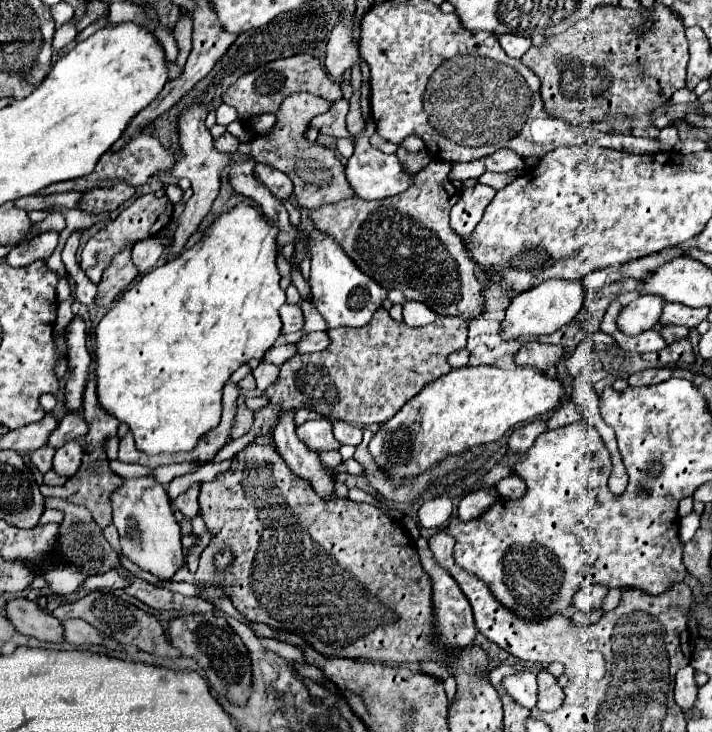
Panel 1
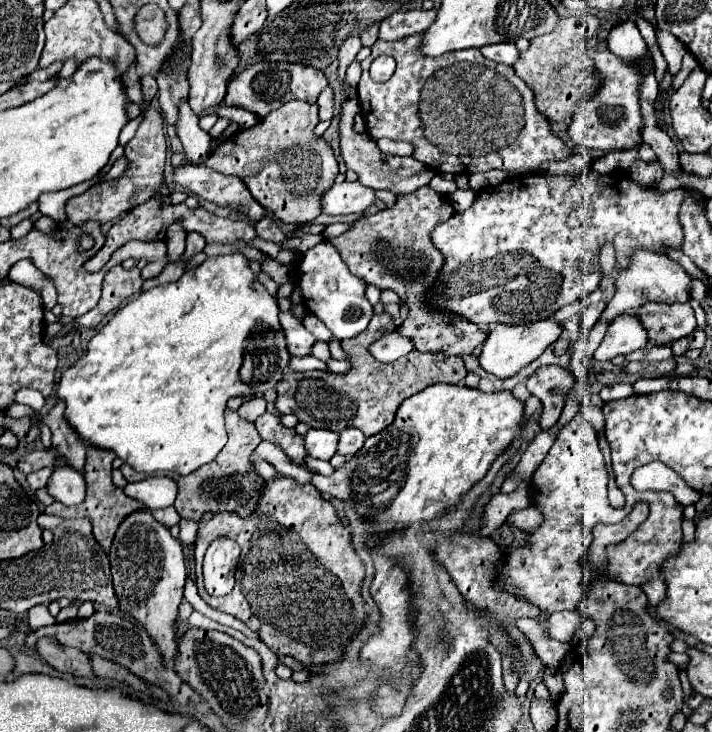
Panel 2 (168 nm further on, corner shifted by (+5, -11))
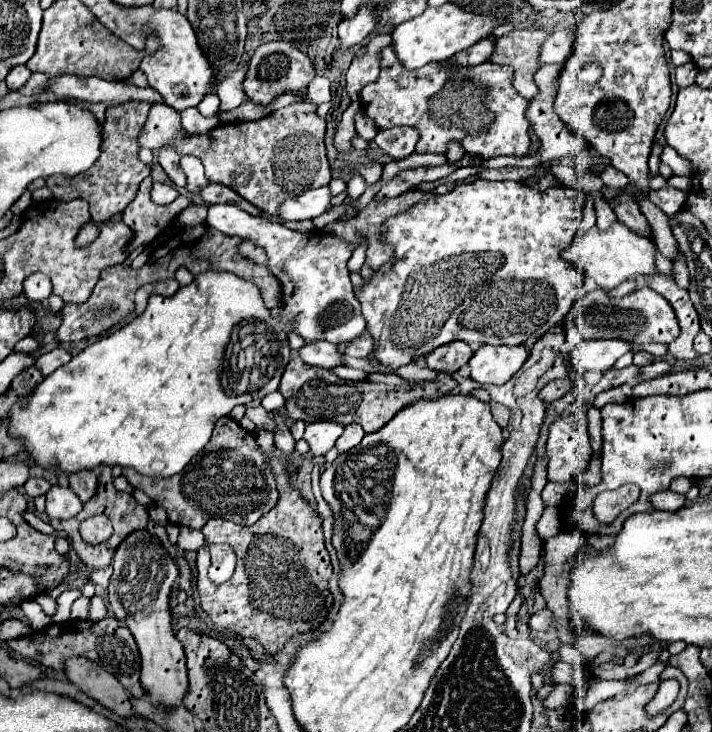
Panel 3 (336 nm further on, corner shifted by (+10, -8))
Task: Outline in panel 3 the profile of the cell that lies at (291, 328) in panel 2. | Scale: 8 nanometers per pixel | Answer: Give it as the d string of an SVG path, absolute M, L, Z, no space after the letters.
M328 341L304 343L296 351L296 357L300 357L308 365L318 365L318 367L324 367L324 369L340 365L340 353L338 353L336 345L328 343Z

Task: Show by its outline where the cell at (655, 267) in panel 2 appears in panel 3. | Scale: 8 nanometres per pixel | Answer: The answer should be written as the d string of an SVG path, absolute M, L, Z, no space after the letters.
M616 221L604 233L598 231L598 227L592 227L584 237L576 235L572 245L566 251L562 251L562 255L578 269L582 269L586 275L590 275L604 291L612 291L628 279L636 279L638 283L642 283L644 277L658 275L656 245L650 239L636 235L620 221Z

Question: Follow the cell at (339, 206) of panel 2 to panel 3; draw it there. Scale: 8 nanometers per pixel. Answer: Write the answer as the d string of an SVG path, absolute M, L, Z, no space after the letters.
M320 187L320 189L310 189L302 193L300 197L286 199L280 209L280 217L284 221L302 221L302 219L312 219L328 211L332 201L330 187Z

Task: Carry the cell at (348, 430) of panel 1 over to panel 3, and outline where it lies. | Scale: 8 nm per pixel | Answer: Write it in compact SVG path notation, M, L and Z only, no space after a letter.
M358 423L346 425L346 427L344 427L344 433L342 433L342 435L338 437L338 441L336 441L338 453L344 453L344 451L356 447L356 445L362 441L364 435L366 435L366 433L364 433L364 429L362 429Z

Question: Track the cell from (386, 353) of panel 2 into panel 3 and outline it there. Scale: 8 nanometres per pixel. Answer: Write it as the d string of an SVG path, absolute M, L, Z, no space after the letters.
M358 337L352 341L352 345L344 351L352 357L368 357L374 351L374 341L370 337Z

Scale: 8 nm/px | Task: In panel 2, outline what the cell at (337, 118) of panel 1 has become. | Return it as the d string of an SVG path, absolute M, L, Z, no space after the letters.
M329 86L321 92L317 104L319 104L319 118L331 120L333 118L333 90Z

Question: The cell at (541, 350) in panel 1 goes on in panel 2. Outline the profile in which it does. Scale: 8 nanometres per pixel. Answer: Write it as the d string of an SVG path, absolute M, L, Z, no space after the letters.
M545 366L539 368L529 380L527 380L527 390L537 396L543 404L541 412L541 428L547 430L551 428L565 406L565 398L569 390L573 388L575 376L559 366Z

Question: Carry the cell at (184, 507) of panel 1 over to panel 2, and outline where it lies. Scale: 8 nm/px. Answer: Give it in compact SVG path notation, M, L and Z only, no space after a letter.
M181 520L179 522L179 528L181 528L181 536L179 540L185 542L185 544L193 544L195 542L195 536L197 536L197 524L193 520Z

